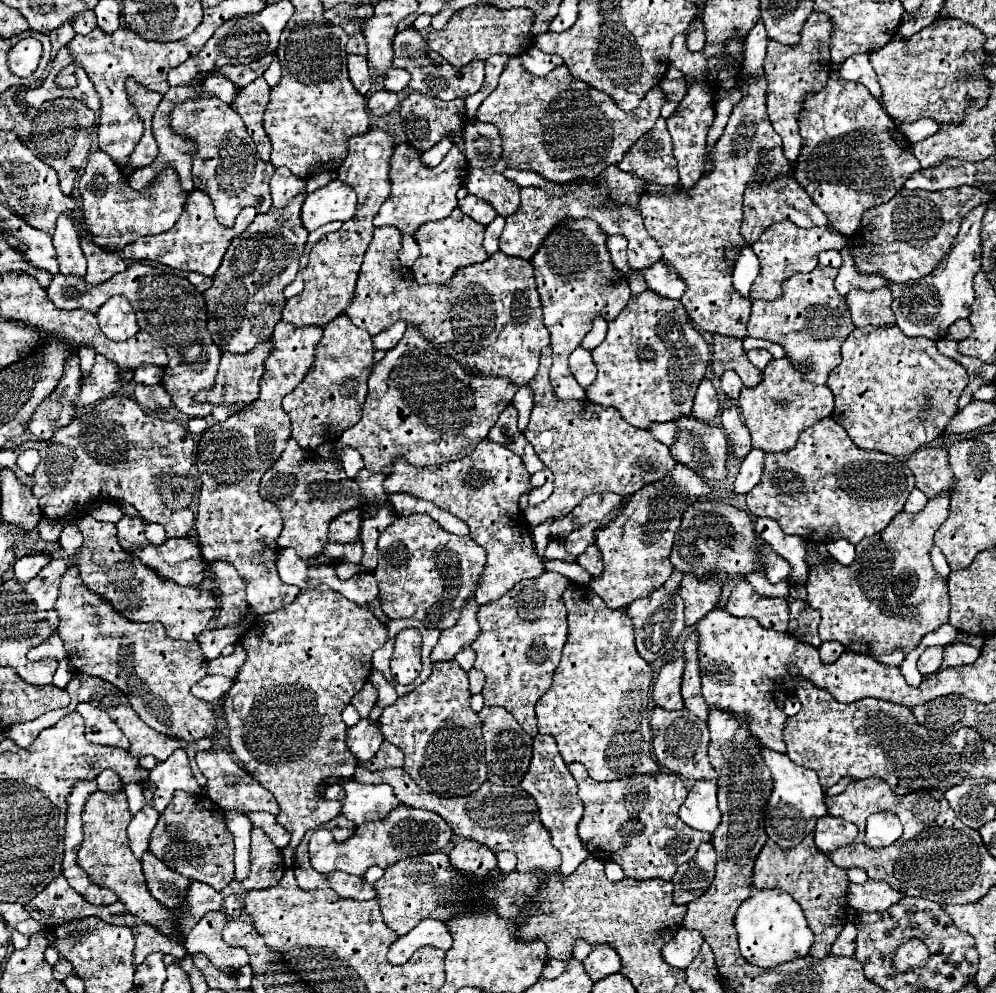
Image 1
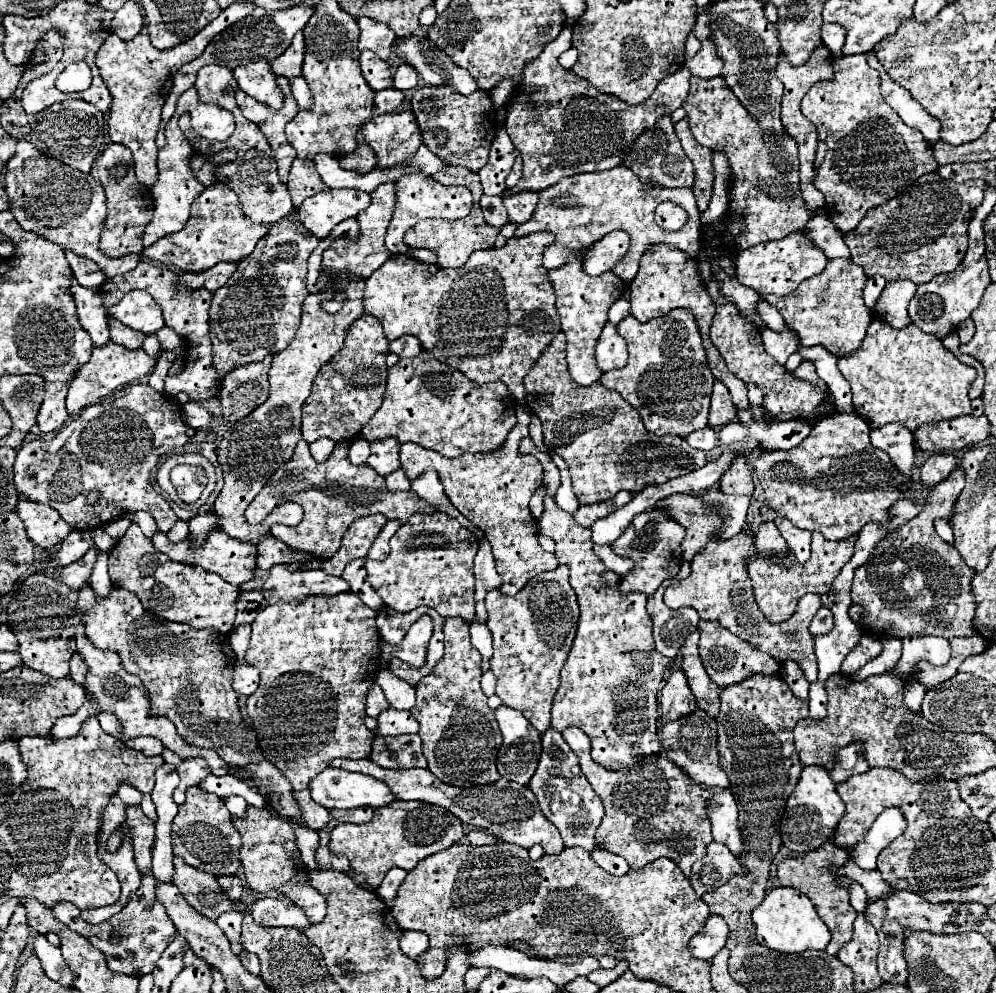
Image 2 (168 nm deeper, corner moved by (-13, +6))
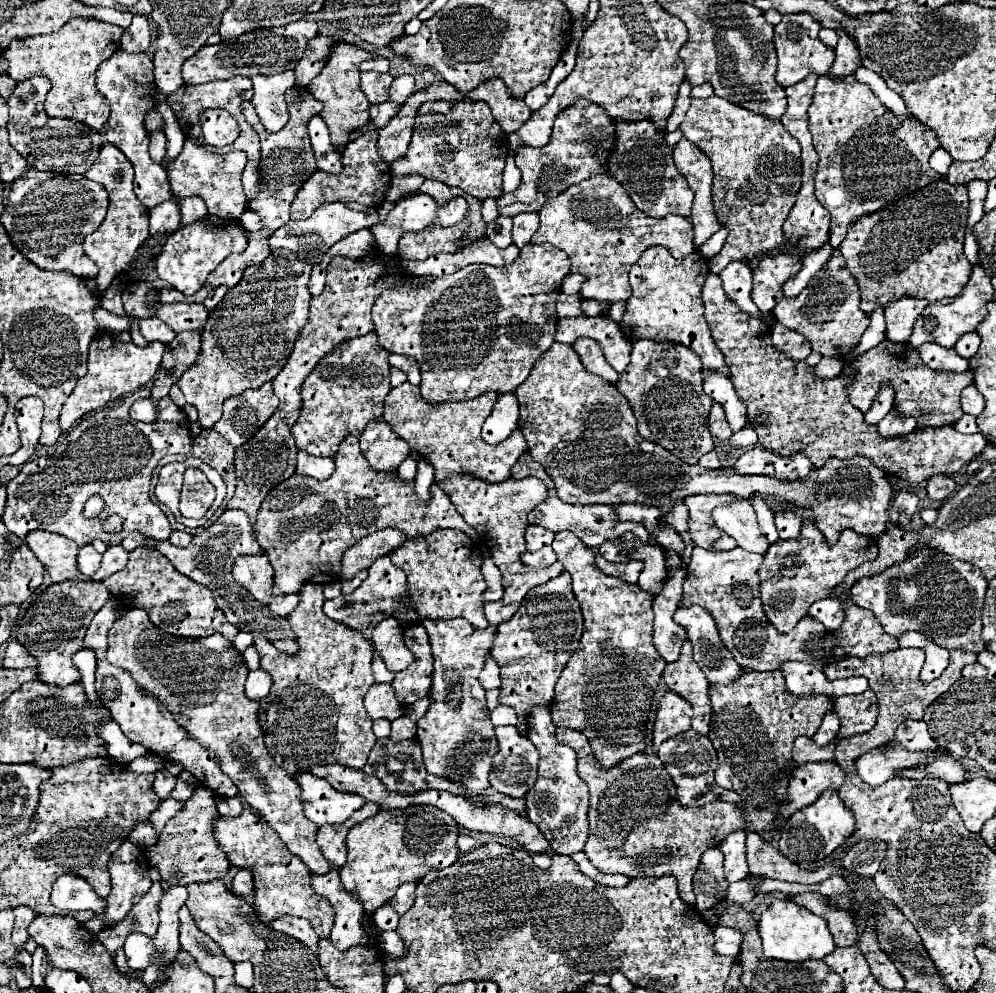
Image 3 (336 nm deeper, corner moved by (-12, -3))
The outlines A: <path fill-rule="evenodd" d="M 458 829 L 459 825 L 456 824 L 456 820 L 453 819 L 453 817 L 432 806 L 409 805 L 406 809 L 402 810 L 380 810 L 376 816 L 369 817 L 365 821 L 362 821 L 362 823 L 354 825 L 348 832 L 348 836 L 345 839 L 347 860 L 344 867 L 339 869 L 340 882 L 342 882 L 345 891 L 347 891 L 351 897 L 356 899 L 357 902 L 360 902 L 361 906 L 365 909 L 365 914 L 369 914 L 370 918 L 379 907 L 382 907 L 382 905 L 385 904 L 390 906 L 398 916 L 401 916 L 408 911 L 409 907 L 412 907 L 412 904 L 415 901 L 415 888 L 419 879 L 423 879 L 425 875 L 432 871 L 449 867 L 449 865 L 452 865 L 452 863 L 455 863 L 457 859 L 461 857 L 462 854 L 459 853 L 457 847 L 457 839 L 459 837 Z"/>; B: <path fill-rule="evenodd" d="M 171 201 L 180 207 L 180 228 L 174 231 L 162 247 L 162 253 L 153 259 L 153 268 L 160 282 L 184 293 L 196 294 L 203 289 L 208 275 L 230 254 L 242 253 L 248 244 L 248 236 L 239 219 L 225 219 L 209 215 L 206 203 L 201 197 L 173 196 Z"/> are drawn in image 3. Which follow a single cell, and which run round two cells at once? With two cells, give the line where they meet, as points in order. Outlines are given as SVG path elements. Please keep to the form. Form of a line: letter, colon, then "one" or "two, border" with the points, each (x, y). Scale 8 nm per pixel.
A: two, border (416, 882), (404, 882), (401, 884), (387, 901), (387, 904)
B: two, border (208, 215), (194, 221), (180, 228)

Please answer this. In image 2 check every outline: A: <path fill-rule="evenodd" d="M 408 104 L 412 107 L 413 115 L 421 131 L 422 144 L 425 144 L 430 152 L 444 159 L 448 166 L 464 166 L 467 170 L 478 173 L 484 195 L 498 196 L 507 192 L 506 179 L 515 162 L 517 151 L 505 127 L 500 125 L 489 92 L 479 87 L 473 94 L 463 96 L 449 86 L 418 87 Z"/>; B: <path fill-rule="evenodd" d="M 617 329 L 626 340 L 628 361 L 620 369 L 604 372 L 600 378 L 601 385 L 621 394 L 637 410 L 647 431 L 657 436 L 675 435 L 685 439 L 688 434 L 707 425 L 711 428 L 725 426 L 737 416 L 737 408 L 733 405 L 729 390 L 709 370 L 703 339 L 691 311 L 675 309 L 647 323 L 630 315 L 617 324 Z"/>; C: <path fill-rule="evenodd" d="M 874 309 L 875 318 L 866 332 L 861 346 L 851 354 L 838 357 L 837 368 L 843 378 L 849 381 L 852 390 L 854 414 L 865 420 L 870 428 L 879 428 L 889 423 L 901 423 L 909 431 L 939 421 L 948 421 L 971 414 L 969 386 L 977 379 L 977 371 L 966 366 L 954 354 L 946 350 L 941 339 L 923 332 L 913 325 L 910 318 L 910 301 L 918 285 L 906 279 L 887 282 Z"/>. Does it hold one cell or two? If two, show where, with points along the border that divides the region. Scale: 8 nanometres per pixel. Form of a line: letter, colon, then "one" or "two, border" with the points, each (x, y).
A: two, border (500, 125), (489, 148), (488, 160), (477, 172)
B: two, border (716, 380), (713, 383), (709, 400), (708, 424)
C: two, border (875, 318), (882, 319), (896, 328), (911, 323)

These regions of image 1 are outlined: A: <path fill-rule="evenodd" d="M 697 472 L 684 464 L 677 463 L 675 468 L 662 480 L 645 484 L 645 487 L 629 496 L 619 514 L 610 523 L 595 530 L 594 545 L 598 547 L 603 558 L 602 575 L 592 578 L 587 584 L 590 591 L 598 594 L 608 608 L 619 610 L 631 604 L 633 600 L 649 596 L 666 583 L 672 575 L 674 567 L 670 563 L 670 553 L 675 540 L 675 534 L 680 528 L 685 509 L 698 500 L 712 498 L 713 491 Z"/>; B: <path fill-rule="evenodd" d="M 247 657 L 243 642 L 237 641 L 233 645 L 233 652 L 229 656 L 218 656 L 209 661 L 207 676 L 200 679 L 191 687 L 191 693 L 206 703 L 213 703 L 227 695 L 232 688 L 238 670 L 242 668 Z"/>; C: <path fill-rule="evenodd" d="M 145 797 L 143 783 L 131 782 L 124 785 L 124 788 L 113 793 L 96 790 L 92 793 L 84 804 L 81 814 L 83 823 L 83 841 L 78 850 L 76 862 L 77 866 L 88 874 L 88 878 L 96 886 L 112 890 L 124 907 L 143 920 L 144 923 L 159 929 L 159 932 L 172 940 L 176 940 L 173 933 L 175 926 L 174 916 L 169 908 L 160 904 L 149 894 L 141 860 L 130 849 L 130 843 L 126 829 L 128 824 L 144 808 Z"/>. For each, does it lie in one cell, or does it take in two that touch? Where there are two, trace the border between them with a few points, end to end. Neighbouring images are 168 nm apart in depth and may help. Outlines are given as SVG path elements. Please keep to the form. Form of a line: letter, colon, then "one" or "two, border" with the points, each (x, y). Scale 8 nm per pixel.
A: one
B: two, border (207, 675), (226, 675), (233, 681)
C: two, border (124, 789), (128, 809), (133, 814)

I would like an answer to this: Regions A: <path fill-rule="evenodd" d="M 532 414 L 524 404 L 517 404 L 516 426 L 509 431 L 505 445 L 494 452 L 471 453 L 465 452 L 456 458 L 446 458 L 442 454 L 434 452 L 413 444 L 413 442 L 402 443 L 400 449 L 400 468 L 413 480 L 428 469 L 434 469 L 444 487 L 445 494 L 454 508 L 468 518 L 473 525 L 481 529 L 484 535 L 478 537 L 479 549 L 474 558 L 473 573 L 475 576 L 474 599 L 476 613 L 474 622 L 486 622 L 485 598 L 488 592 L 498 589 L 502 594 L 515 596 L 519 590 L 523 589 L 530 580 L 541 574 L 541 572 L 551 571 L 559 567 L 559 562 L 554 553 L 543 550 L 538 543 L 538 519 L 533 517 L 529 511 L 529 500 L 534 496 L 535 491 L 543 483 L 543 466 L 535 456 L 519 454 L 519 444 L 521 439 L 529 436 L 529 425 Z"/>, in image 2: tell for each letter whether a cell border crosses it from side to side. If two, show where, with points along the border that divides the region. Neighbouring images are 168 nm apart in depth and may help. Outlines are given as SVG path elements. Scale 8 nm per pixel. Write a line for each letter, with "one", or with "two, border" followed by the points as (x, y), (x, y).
A: two, border (484, 535), (491, 548), (495, 568), (501, 579), (498, 589)

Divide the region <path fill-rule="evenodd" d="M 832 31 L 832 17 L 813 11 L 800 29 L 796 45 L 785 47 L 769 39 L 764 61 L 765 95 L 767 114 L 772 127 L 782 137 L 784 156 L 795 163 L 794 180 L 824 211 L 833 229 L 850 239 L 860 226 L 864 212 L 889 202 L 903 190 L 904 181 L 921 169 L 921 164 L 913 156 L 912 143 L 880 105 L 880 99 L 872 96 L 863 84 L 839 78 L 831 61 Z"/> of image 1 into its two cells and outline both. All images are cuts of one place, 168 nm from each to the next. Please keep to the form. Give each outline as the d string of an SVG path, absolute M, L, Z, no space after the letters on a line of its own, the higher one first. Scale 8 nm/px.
M813 11L800 29L799 43L796 45L785 47L779 41L767 41L764 61L767 114L772 127L782 137L784 156L793 163L796 163L802 147L798 115L803 109L804 98L808 93L822 92L835 70L830 54L832 31L832 17L821 11Z
M836 70L822 92L808 93L804 98L798 125L802 147L795 163L794 180L824 211L833 229L849 239L860 226L864 212L889 202L903 190L904 181L921 169L919 160L913 156L912 143L880 105L880 99L872 96L863 84L842 80Z

